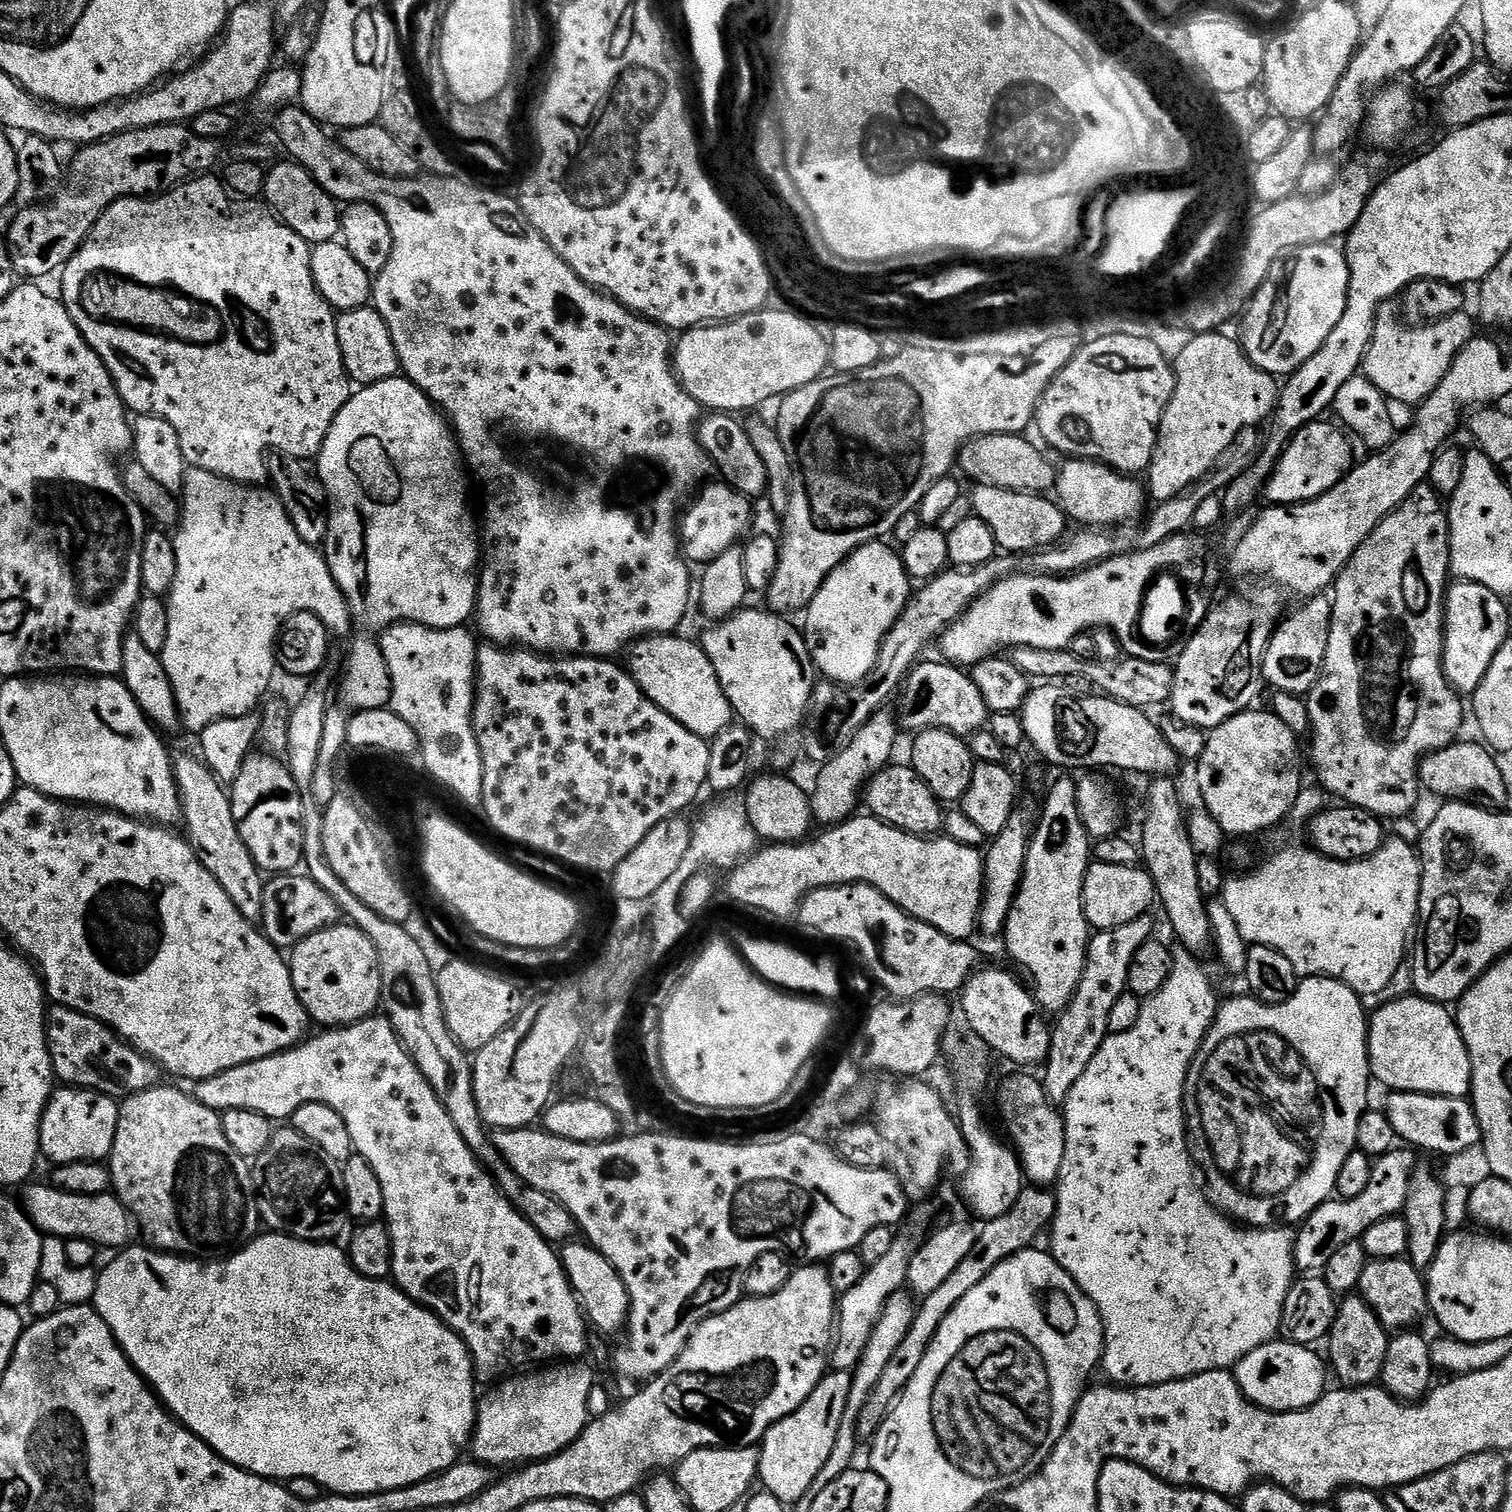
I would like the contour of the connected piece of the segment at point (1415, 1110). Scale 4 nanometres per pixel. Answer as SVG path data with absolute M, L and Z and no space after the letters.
M1389 1091L1386 1115L1394 1126L1397 1137L1413 1149L1425 1148L1436 1156L1460 1156L1471 1148L1479 1149L1482 1130L1471 1099L1431 1096L1421 1092Z

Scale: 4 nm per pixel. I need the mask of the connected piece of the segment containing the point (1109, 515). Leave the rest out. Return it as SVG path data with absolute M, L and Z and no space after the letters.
M1068 458L1063 462L1065 464L1059 465L1056 474L1054 492L1057 492L1055 495L1058 497L1058 503L1069 521L1077 520L1075 522L1077 525L1097 528L1123 526L1135 521L1137 519L1135 516L1140 511L1141 513L1145 511L1146 488L1141 481L1140 484L1136 481L1139 479L1118 472L1098 460Z

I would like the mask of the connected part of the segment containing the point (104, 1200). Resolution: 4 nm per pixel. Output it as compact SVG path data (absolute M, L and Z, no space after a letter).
M48 1182L32 1183L25 1183L19 1189L21 1192L18 1203L42 1234L61 1237L65 1241L89 1240L101 1249L112 1248L111 1250L123 1250L135 1241L132 1240L135 1236L141 1235L140 1221L115 1194L83 1196L64 1192Z

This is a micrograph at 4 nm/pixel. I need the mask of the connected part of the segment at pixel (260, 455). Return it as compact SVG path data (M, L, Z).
M200 174L195 178L189 178L175 186L169 187L163 194L156 194L151 198L115 200L115 202L100 215L98 222L92 227L92 232L84 240L84 243L81 244L78 251L68 259L68 263L64 265L62 275L59 277L59 279L61 278L61 293L59 292L59 295L64 301L64 305L70 314L70 318L78 326L80 333L83 334L84 341L96 351L98 358L102 358L106 370L112 375L112 381L116 383L118 394L124 399L125 409L131 410L133 413L142 416L157 416L166 422L170 422L170 426L174 426L174 434L178 434L178 446L182 446L185 465L201 468L215 476L233 480L235 484L260 486L268 480L266 457L271 452L286 456L294 456L296 459L305 462L319 457L322 446L326 442L326 434L330 430L334 418L340 413L345 402L347 402L354 394L354 385L348 378L348 371L344 368L342 354L340 353L340 347L338 346L338 330L336 329L337 313L323 298L321 298L320 291L316 288L316 283L312 277L312 248L310 245L302 238L298 238L298 234L294 234L294 230L290 230L284 225L284 223L280 221L279 216L269 211L259 199L245 200L243 198L233 198L228 189L224 187L223 183L221 183L217 177L215 180L214 177L215 175L212 174Z

